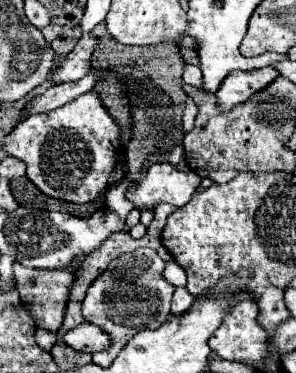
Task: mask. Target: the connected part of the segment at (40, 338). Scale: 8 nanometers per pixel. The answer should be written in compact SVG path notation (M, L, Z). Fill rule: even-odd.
M36 330L36 344L42 350L50 350L56 344L56 334L54 332L46 332L46 330Z

